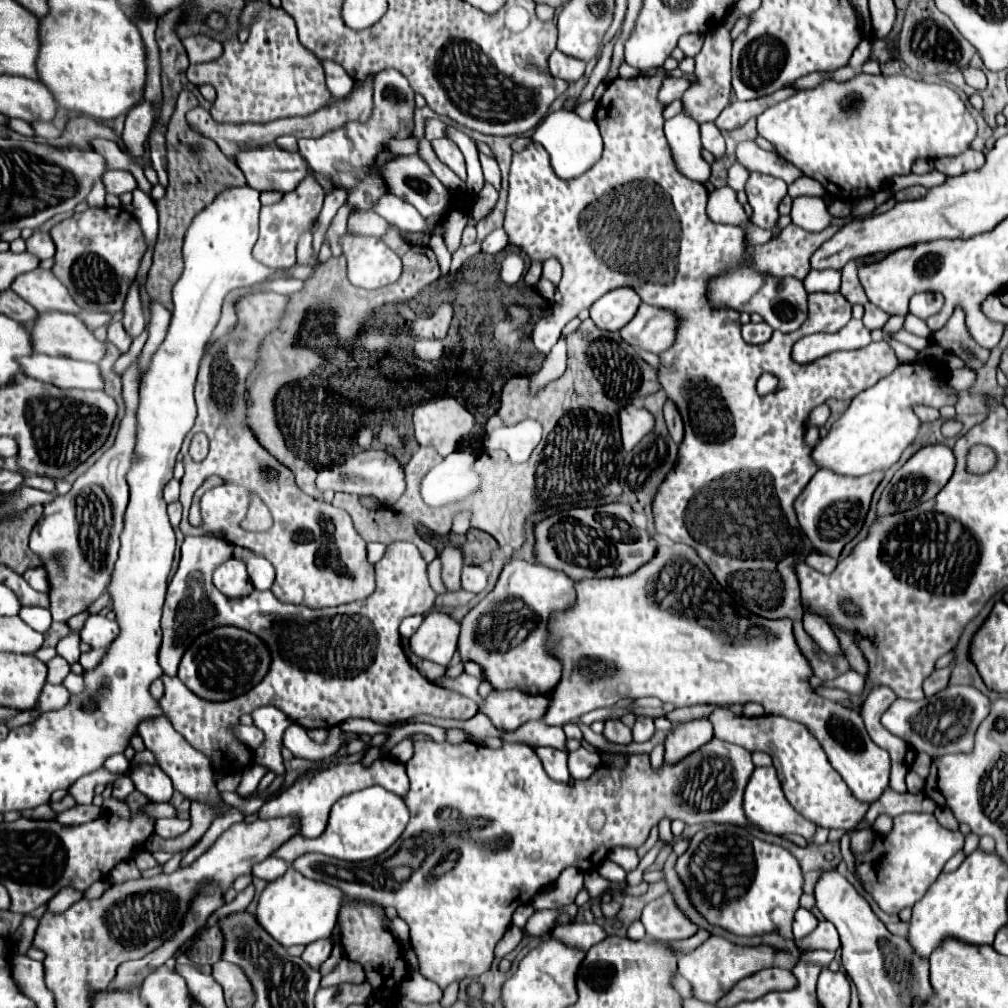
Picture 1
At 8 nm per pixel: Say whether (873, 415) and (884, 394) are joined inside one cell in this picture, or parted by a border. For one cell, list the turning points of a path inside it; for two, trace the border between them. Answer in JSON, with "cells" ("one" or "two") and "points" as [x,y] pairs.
{"cells":"one","points":[[875,405]]}

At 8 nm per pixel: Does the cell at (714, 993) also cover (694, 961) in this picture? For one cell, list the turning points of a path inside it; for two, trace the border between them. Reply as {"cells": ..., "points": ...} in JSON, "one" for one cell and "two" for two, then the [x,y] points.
{"cells":"one","points":[[706,977]]}

